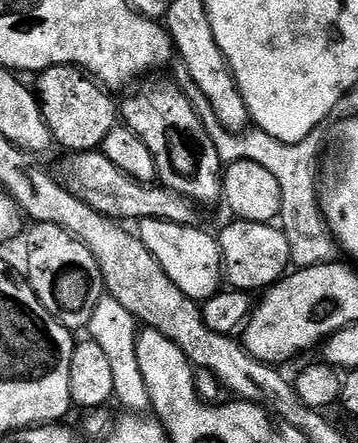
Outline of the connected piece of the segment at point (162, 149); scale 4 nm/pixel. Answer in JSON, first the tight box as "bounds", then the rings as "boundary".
{"bounds":[120,80,224,207],"boundary":[[[139,80],[133,90],[135,93],[126,102],[121,102],[120,117],[125,128],[131,129],[140,143],[152,151],[158,172],[157,180],[163,189],[176,191],[176,195],[184,195],[199,207],[214,205],[217,201],[219,204],[224,164],[200,115],[193,109],[184,92],[180,91],[175,80],[150,80]]]}

